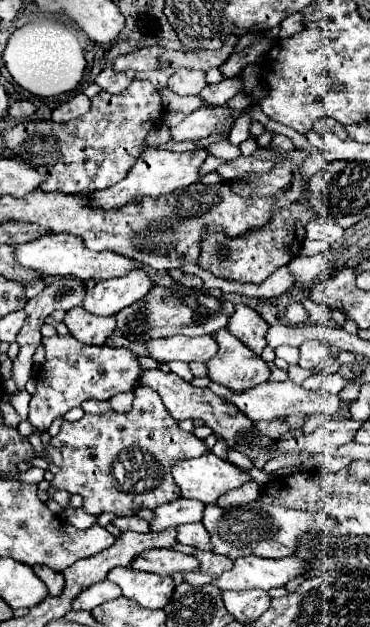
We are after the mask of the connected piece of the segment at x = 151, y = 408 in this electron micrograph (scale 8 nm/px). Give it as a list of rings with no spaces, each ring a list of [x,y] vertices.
[[[140,385],[134,391],[134,405],[128,413],[86,413],[76,423],[64,421],[60,433],[50,439],[50,445],[62,453],[62,465],[52,485],[82,495],[82,509],[90,515],[106,511],[134,515],[138,509],[154,509],[158,503],[178,499],[180,491],[174,479],[170,479],[170,467],[178,459],[198,457],[206,451],[202,439],[178,427],[178,421],[166,411],[158,393]]]

